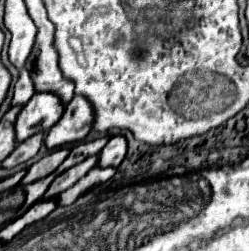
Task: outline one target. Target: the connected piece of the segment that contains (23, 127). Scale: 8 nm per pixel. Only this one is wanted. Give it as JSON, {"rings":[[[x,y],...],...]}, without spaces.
{"rings":[[[36,93],[18,113],[16,119],[16,143],[26,141],[36,133],[48,131],[60,119],[64,111],[62,101],[52,93]]]}

